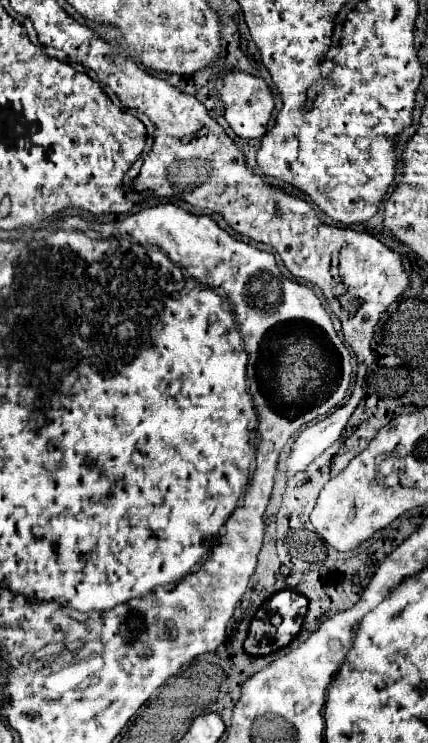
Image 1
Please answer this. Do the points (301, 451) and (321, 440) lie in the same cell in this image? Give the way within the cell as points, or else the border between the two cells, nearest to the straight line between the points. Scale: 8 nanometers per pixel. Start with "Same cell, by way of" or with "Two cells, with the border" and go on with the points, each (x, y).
Same cell, by way of (311, 446)

